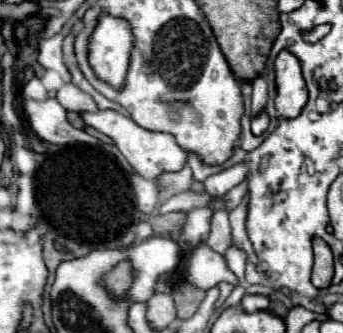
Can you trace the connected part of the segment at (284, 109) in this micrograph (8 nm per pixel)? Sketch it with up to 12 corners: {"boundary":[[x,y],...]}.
{"boundary":[[290,51],[274,59],[276,111],[300,115],[308,101],[300,61]]}

